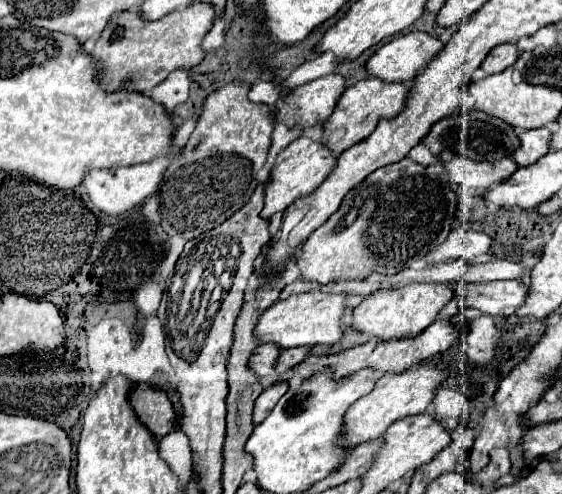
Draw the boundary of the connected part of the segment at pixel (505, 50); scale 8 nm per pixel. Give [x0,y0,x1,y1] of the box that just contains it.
[480,44,520,74]

